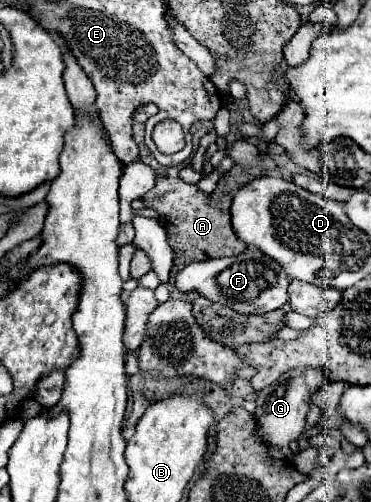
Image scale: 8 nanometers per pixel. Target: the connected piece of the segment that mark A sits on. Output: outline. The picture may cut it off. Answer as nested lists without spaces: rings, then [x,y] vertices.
[[[143,104],[139,106],[139,110],[133,112],[133,140],[139,146],[139,158],[149,164],[155,174],[157,174],[157,182],[153,186],[153,190],[149,190],[143,198],[145,208],[153,208],[159,212],[159,224],[165,228],[167,232],[167,242],[173,250],[173,268],[171,274],[175,274],[179,268],[187,266],[189,262],[197,262],[197,260],[205,260],[205,258],[223,258],[223,256],[231,256],[231,254],[241,254],[247,246],[243,242],[239,242],[239,238],[235,236],[233,228],[231,228],[231,214],[229,214],[229,206],[231,206],[231,198],[223,194],[219,200],[211,200],[209,194],[201,192],[197,186],[185,184],[179,178],[179,168],[167,168],[161,166],[153,154],[149,152],[149,148],[143,142],[143,132],[145,132],[145,122],[149,116],[155,116],[159,112],[159,108],[155,104]]]

